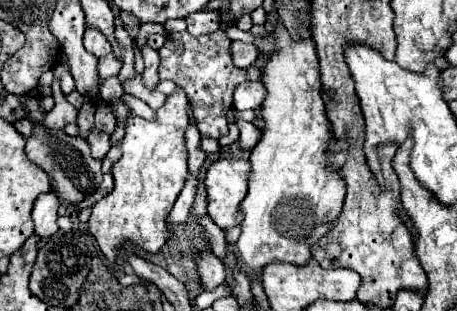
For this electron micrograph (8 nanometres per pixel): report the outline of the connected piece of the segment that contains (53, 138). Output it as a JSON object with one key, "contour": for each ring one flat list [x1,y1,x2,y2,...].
{"contour":[[23,95,23,107,27,111,27,119,33,121,33,133,27,137,27,145,25,145,25,153,27,157,37,163,49,177,51,177,51,185,53,185,53,193,69,203,69,205,79,205,91,191,95,191,103,179,101,173,101,161,97,161,91,155,89,143,81,137,69,137,65,131,47,131,43,127,43,119,45,119,45,109,41,107,39,99,35,95]]}

